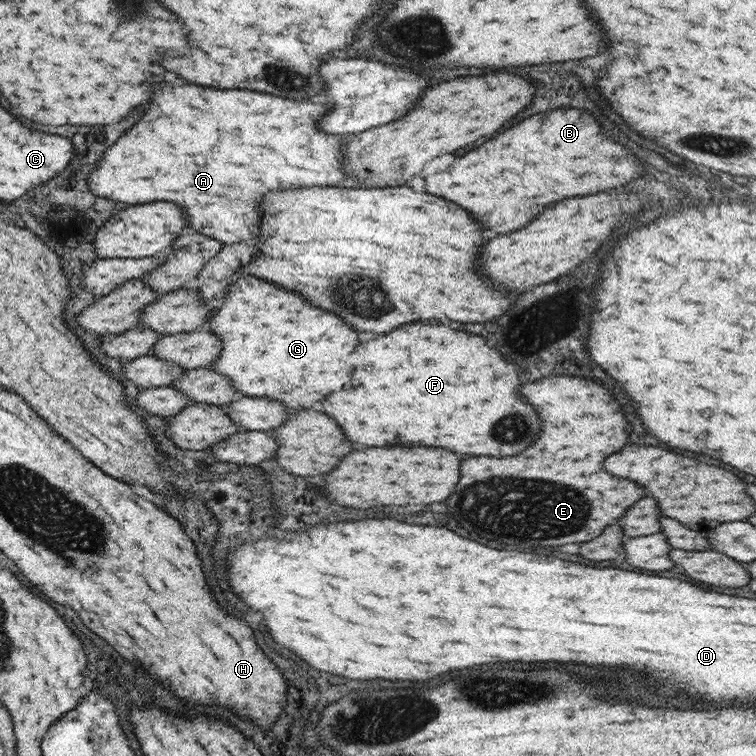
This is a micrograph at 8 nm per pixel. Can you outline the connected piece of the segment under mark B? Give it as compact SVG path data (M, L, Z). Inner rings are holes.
M569 108L565 112L551 110L525 118L515 126L507 128L503 134L483 142L477 150L457 156L447 172L425 178L425 192L459 204L487 230L513 232L515 228L523 228L533 218L533 212L537 216L543 208L549 206L549 202L563 200L565 196L573 198L595 194L605 188L625 184L629 180L639 178L643 170L645 164L639 162L627 148L613 142L609 134L601 130L595 116L585 110L579 112L575 108Z

